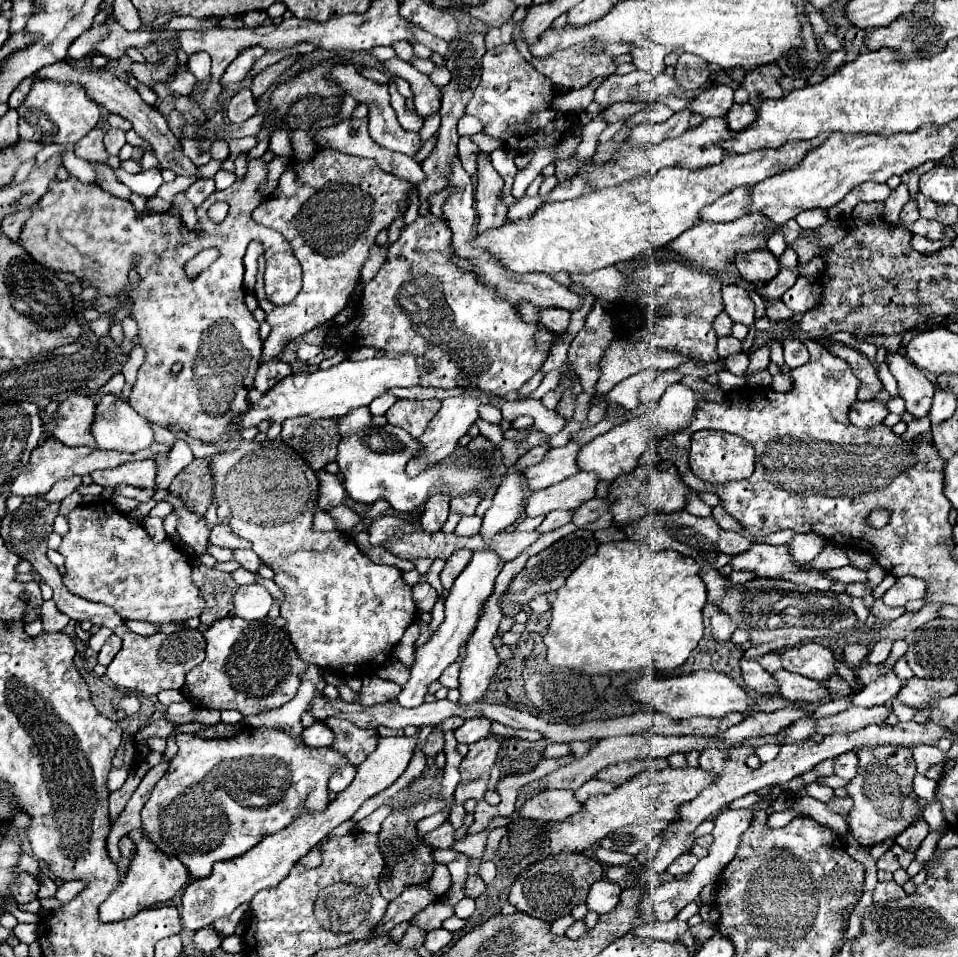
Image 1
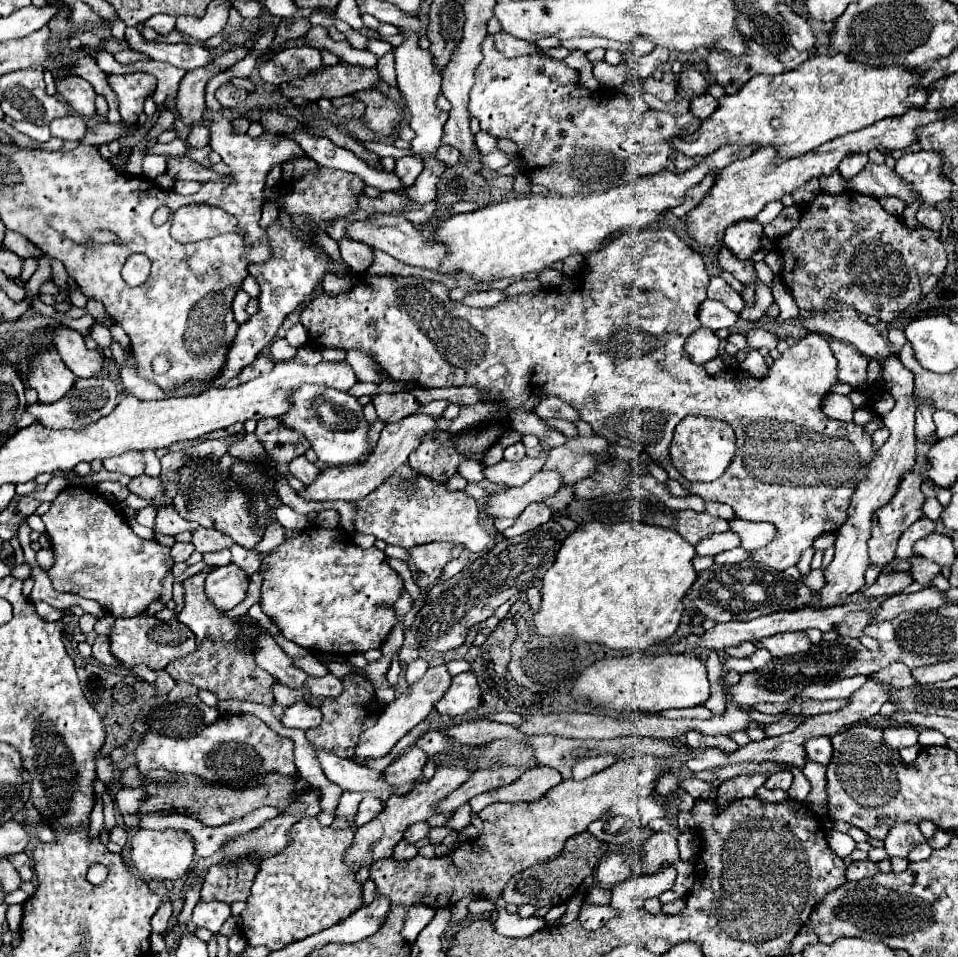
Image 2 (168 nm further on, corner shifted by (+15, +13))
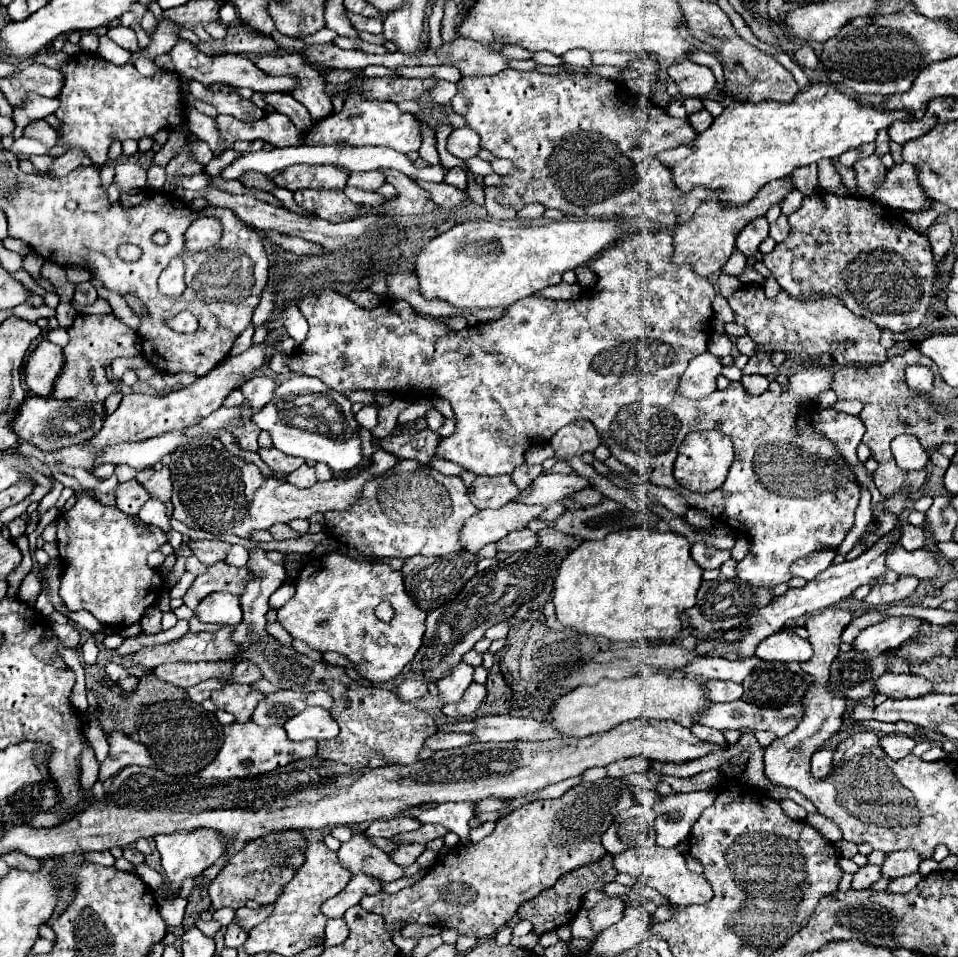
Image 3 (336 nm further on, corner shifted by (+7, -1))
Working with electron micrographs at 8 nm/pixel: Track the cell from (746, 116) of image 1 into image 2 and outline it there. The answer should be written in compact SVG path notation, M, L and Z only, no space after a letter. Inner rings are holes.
M703 94L703 96L691 100L691 114L705 120L705 118L709 118L709 114L713 114L713 110L717 110L717 106L719 106L717 98L713 98L711 94Z

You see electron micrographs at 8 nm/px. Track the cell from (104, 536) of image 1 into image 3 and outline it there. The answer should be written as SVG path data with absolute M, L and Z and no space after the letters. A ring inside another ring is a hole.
M89 494L77 496L71 510L63 512L57 520L57 546L63 562L63 576L59 596L65 600L71 612L89 610L103 626L129 626L141 620L145 610L153 606L163 590L163 578L157 570L151 570L145 562L147 554L168 542L161 528L143 524L139 516L127 516L117 506L103 506Z

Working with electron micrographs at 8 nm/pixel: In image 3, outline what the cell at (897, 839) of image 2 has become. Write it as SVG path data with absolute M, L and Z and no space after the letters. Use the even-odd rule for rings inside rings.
M899 850L899 852L889 852L885 854L885 860L881 864L881 878L893 880L897 876L909 876L917 872L921 862L921 856L917 856L911 850Z

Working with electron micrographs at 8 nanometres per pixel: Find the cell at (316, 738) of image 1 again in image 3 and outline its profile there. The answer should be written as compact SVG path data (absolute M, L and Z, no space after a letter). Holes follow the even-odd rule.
M313 706L291 718L285 724L285 732L293 742L307 740L307 738L323 740L323 738L335 738L339 734L339 726L327 710Z

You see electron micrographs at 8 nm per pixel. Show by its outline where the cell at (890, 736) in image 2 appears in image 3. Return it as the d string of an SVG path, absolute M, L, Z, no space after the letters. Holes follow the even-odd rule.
M887 734L887 736L879 738L879 744L889 758L899 760L899 758L905 758L911 754L911 750L915 746L915 738L905 736L905 734Z

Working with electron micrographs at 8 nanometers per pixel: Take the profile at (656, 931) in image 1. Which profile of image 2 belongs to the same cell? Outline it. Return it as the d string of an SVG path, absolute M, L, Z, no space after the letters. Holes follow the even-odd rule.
M583 904L581 910L579 910L581 926L585 926L587 930L599 930L611 918L617 918L617 916L619 916L619 912L613 910L611 906L591 906L591 904Z

